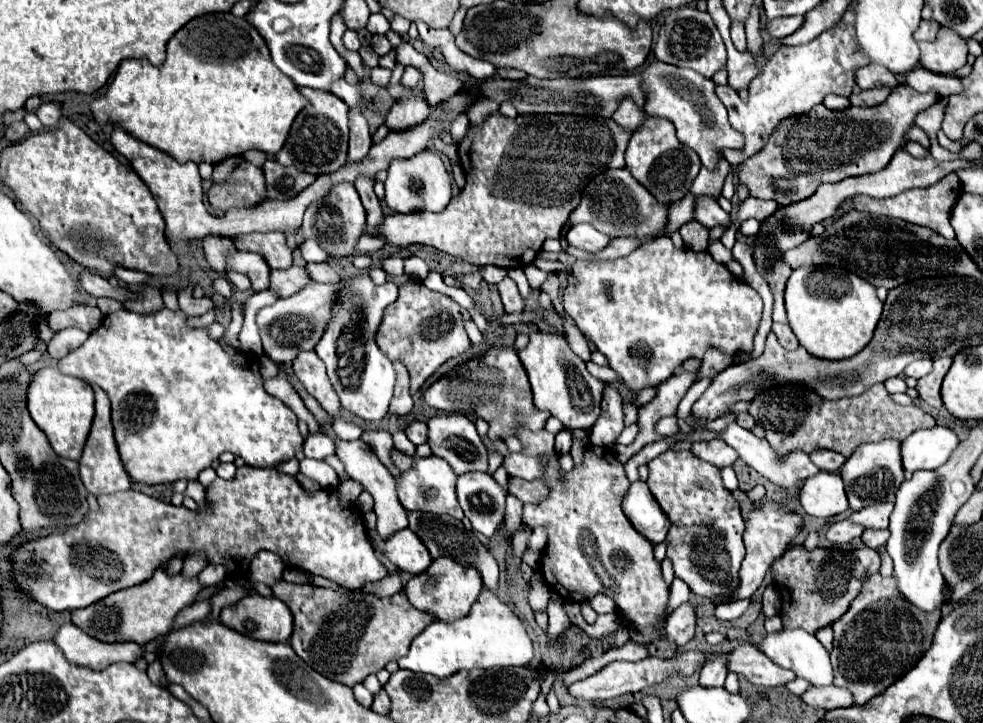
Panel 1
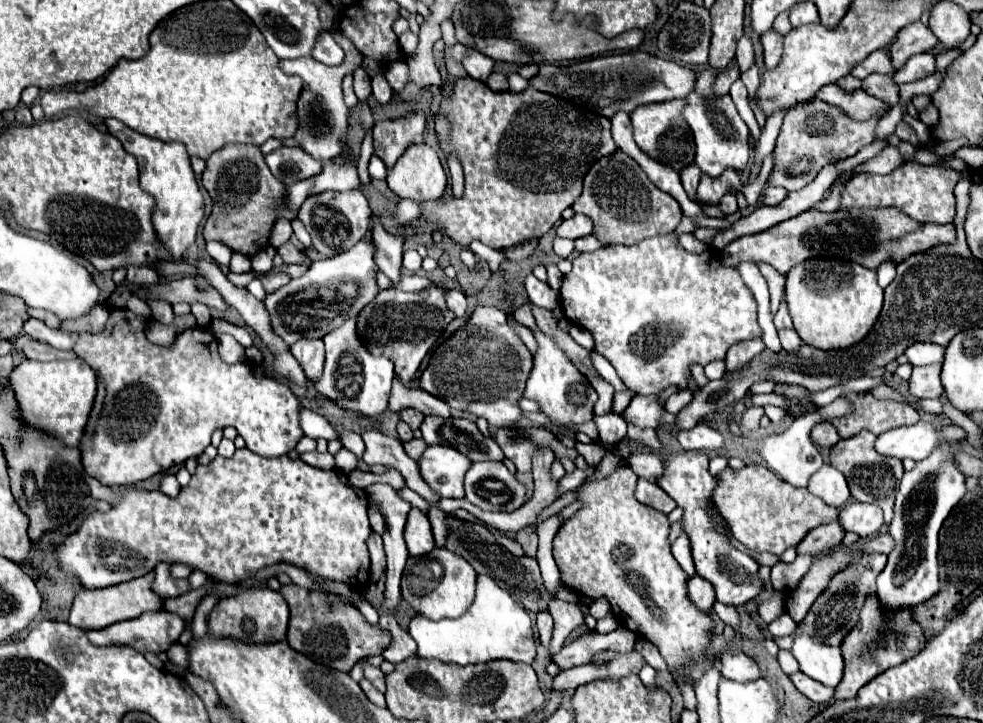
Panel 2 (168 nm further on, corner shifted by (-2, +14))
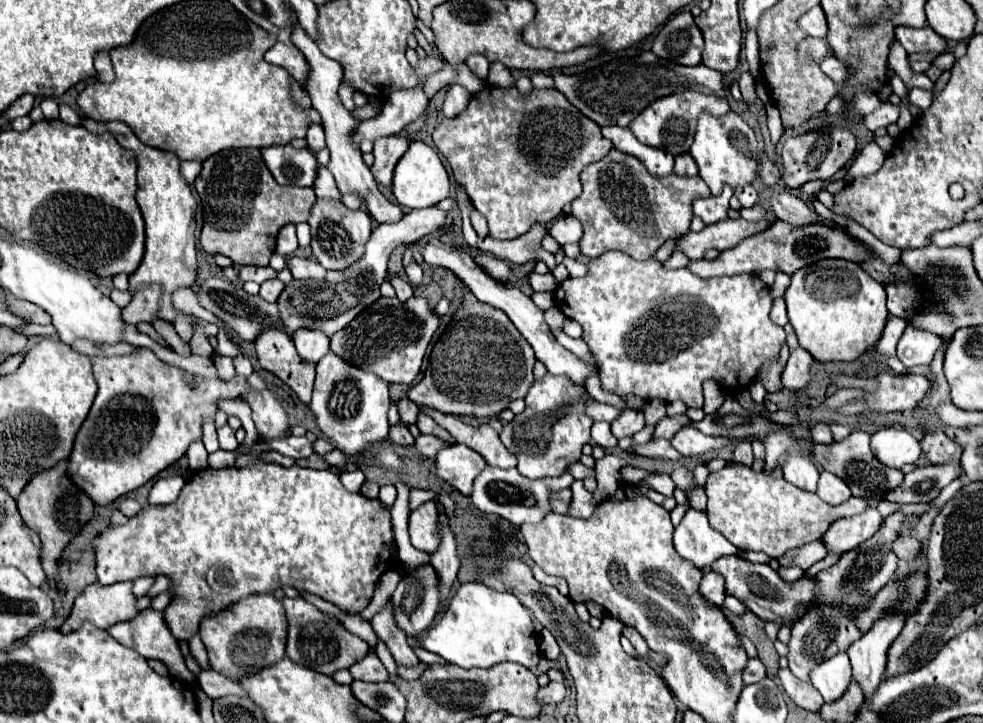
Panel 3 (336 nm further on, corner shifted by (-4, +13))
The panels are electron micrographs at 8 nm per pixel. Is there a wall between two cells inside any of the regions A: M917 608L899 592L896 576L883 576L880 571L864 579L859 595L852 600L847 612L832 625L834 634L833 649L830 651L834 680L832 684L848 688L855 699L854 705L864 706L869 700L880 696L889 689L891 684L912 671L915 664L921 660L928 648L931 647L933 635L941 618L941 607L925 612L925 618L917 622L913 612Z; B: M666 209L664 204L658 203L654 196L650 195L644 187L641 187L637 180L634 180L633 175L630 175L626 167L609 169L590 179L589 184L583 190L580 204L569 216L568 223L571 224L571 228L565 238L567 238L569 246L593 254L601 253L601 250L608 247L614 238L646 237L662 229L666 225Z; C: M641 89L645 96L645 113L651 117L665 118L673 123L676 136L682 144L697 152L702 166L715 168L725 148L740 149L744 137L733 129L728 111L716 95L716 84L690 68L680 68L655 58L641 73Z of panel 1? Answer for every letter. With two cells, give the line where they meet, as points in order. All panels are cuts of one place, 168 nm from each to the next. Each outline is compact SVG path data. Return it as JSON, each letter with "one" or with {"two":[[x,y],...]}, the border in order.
{"A":"one","B":{"two":[[571,225],[582,222],[590,223],[601,232],[613,238]]},"C":"one"}

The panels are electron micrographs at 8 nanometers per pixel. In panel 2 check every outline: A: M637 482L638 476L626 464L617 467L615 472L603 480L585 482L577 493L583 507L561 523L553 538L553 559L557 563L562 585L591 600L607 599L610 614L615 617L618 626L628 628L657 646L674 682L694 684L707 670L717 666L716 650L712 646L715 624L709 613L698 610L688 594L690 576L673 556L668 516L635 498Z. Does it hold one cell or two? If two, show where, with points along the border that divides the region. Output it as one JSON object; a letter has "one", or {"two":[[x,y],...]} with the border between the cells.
{"A":"one"}

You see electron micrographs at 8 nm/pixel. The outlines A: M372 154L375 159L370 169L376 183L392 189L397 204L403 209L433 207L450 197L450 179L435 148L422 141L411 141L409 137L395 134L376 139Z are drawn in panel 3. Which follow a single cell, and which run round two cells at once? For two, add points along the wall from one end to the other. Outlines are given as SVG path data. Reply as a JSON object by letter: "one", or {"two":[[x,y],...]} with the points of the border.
{"A":{"two":[[412,141],[394,167],[391,188]]}}

